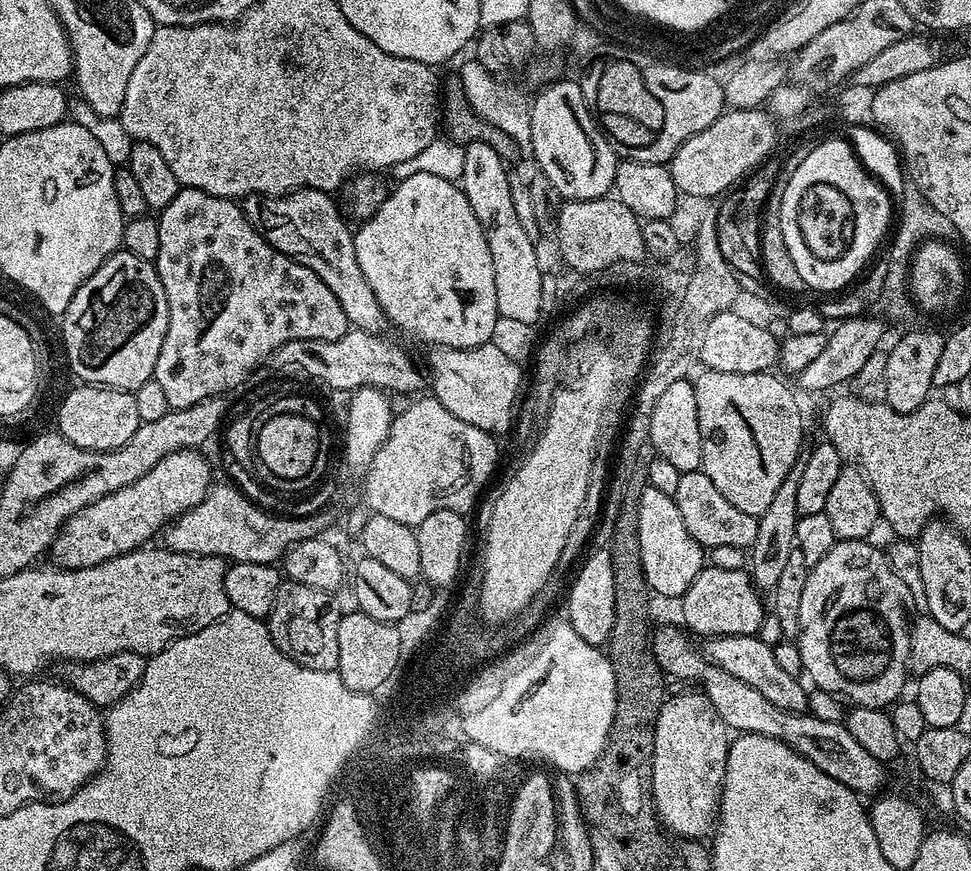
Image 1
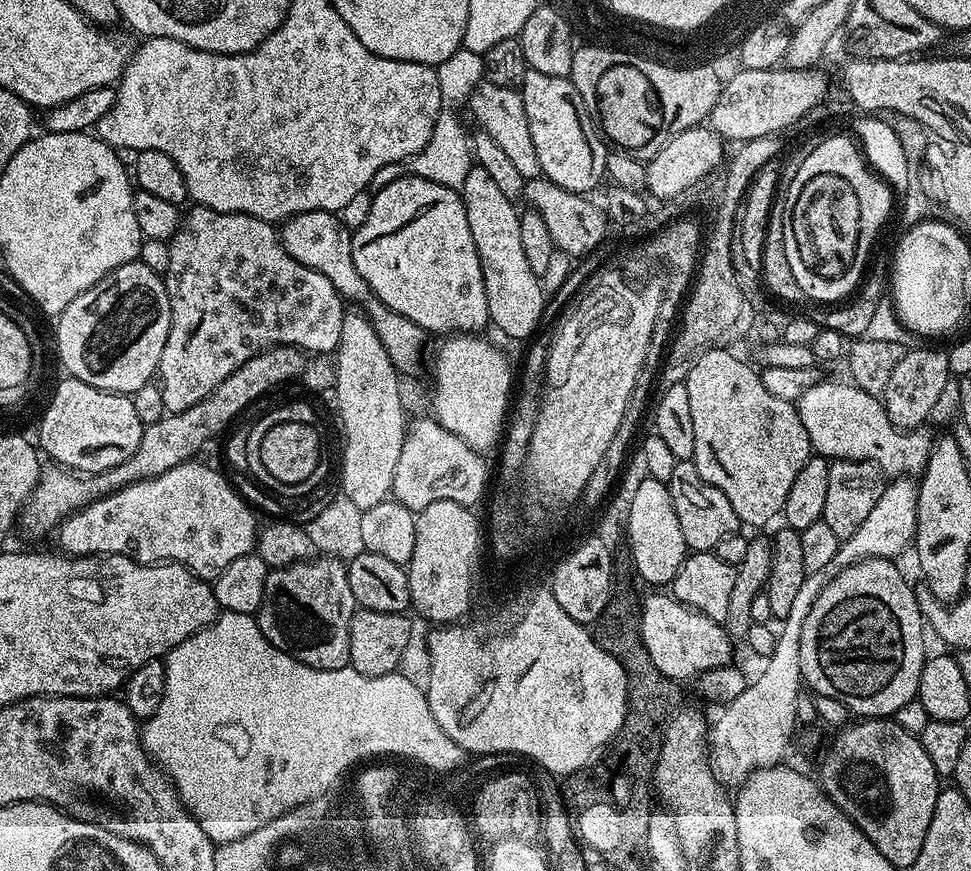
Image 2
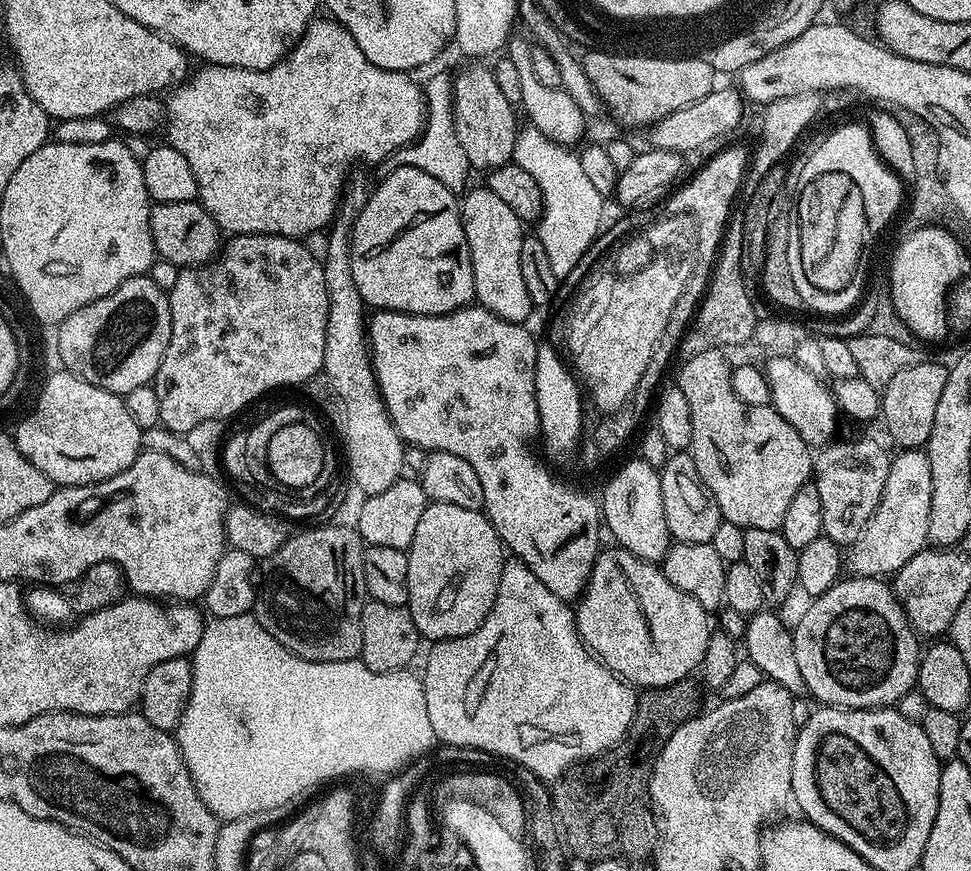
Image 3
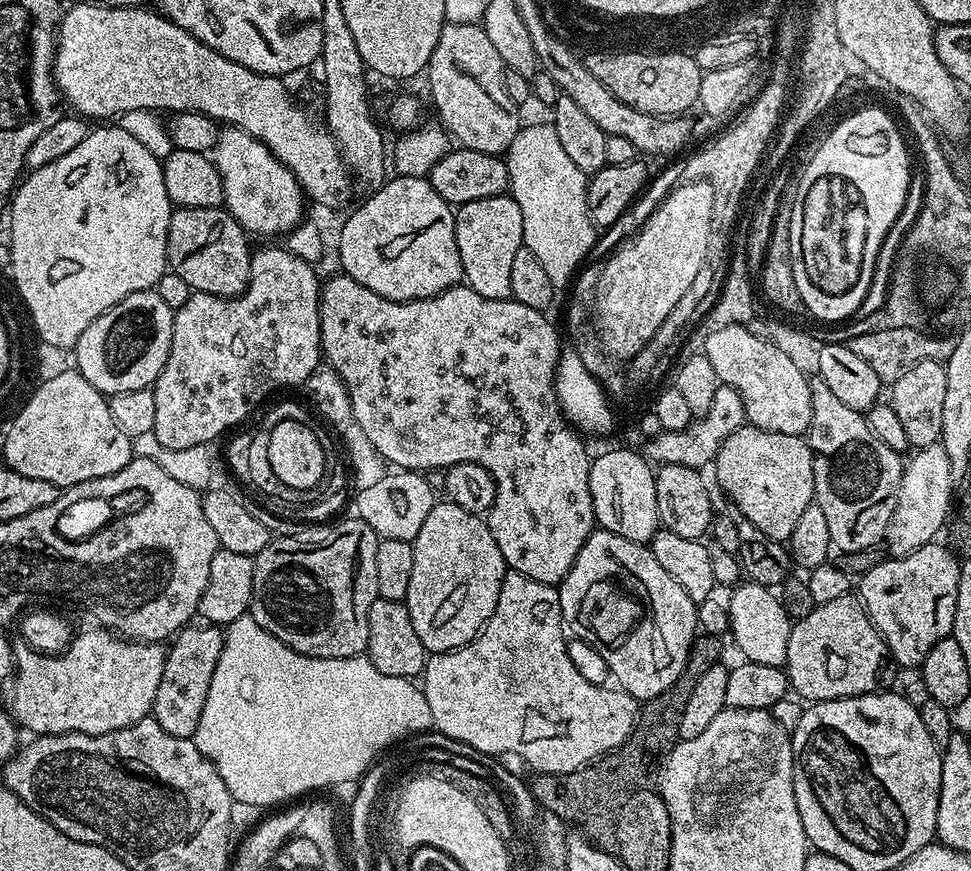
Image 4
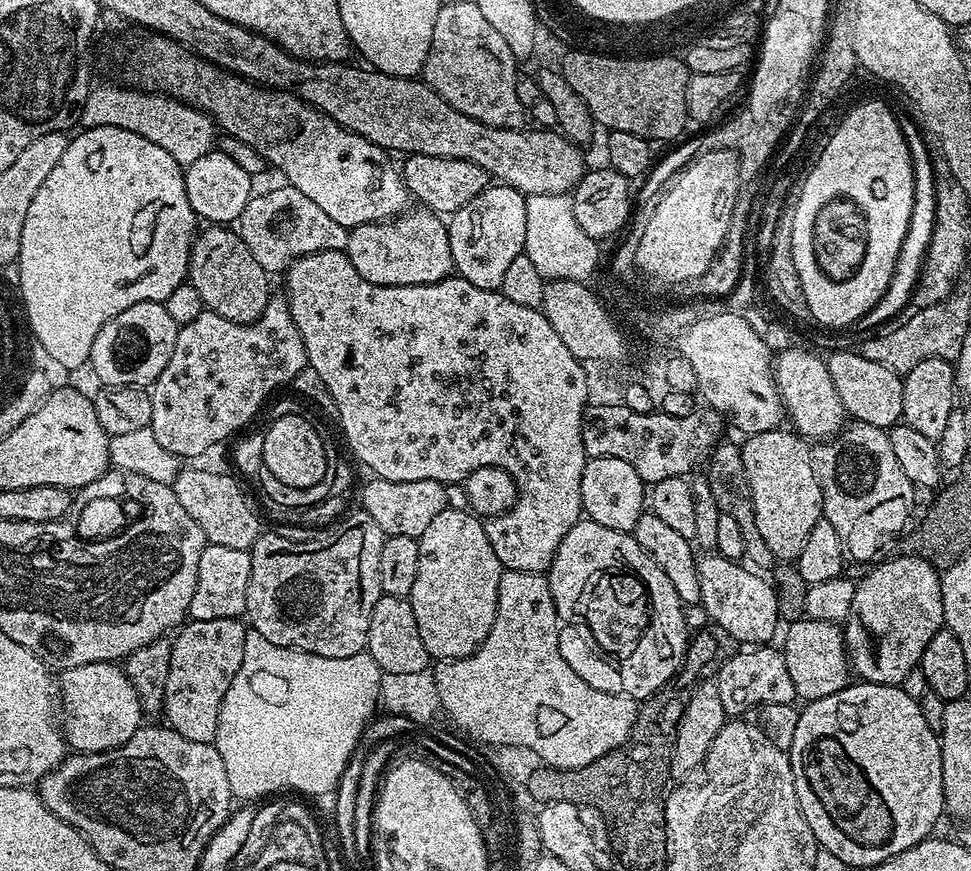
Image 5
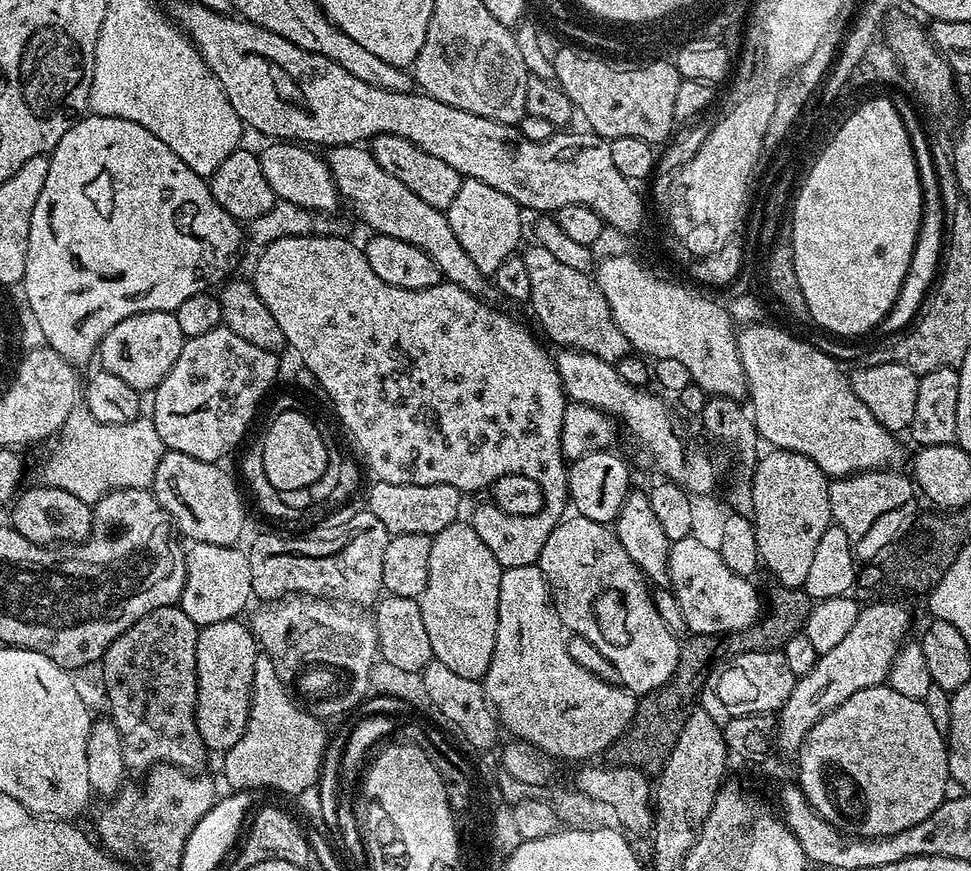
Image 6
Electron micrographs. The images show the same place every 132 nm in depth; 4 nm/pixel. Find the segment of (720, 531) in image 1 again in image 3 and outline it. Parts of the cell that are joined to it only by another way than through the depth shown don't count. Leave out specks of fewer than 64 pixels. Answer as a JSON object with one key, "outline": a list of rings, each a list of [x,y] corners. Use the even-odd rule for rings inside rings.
{"outline":[[[673,451],[664,467],[659,469],[659,473],[662,482],[662,510],[666,510],[666,526],[670,530],[673,541],[677,544],[712,543],[722,517],[718,510],[718,502],[714,502],[714,494],[706,486],[706,482],[702,482],[694,466],[691,451]]]}

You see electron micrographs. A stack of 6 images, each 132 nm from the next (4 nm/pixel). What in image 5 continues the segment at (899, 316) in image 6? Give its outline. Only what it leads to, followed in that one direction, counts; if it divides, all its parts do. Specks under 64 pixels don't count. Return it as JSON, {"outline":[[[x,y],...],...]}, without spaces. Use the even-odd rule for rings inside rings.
{"outline":[[[897,107],[895,109],[895,113],[896,121],[898,122],[898,130],[902,130],[902,139],[906,141],[906,150],[912,159],[914,202],[912,203],[912,209],[910,210],[910,226],[906,226],[906,238],[902,238],[902,247],[898,249],[898,262],[894,262],[894,274],[890,274],[890,286],[886,286],[886,294],[882,294],[882,298],[878,298],[878,302],[874,302],[872,311],[858,321],[859,327],[868,328],[864,330],[880,330],[885,326],[891,325],[893,323],[892,316],[897,315],[896,317],[899,317],[901,315],[899,312],[902,310],[904,312],[905,309],[909,307],[911,295],[914,294],[915,287],[918,284],[919,274],[922,272],[922,264],[926,259],[926,254],[930,247],[930,240],[932,239],[934,233],[934,224],[936,218],[935,166],[933,164],[934,156],[933,154],[931,155],[928,153],[929,141],[926,139],[925,133],[922,131],[917,117],[913,115],[913,113],[909,111],[907,107],[904,108]]]}

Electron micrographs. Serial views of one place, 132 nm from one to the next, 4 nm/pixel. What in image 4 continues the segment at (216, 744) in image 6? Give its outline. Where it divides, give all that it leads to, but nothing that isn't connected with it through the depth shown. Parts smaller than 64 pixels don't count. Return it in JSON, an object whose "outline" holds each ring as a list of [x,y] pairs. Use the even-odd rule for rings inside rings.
{"outline":[[[185,626],[171,637],[162,682],[158,682],[158,694],[154,694],[150,713],[151,719],[156,720],[166,734],[174,734],[178,738],[195,737],[198,718],[202,718],[202,706],[206,706],[206,693],[210,691],[210,678],[214,678],[214,666],[218,666],[218,654],[222,654],[224,645],[224,634],[219,627],[192,627]]]}

